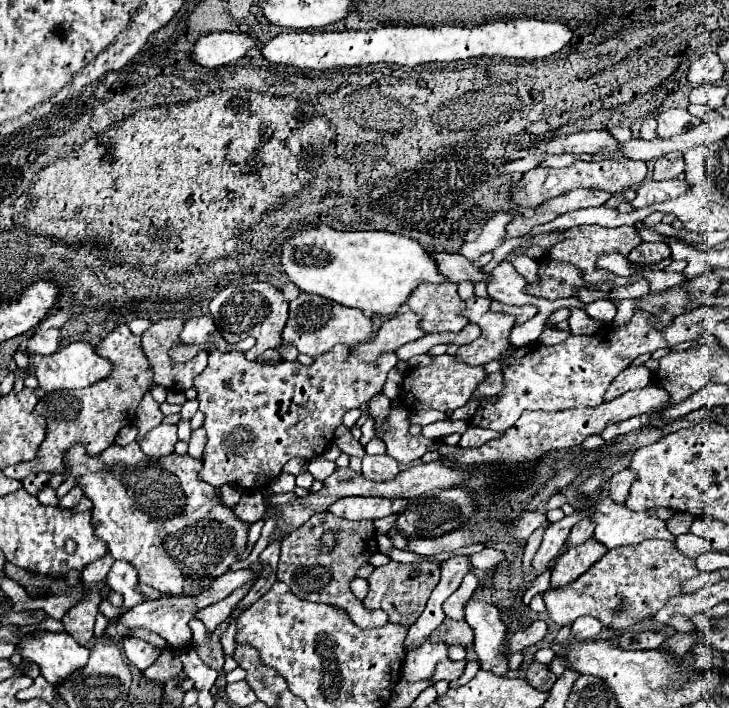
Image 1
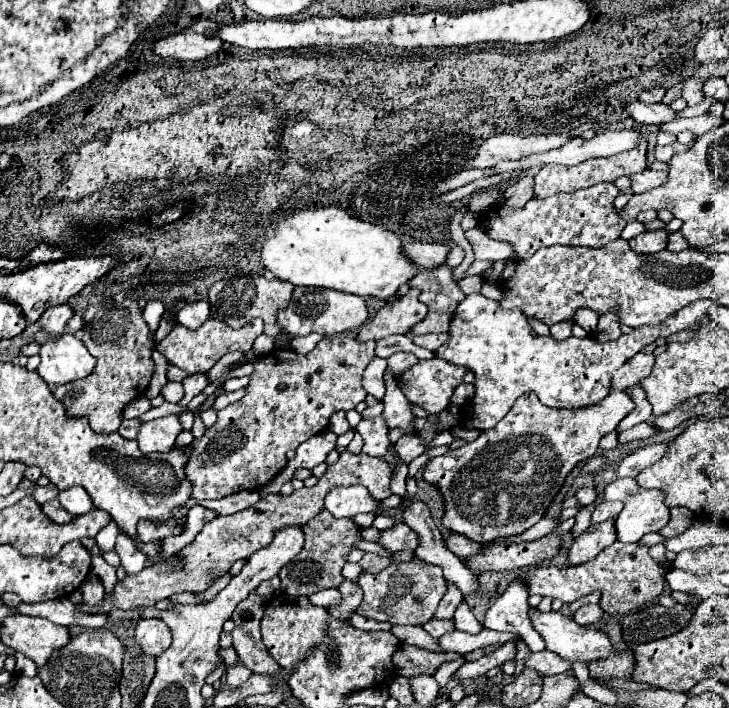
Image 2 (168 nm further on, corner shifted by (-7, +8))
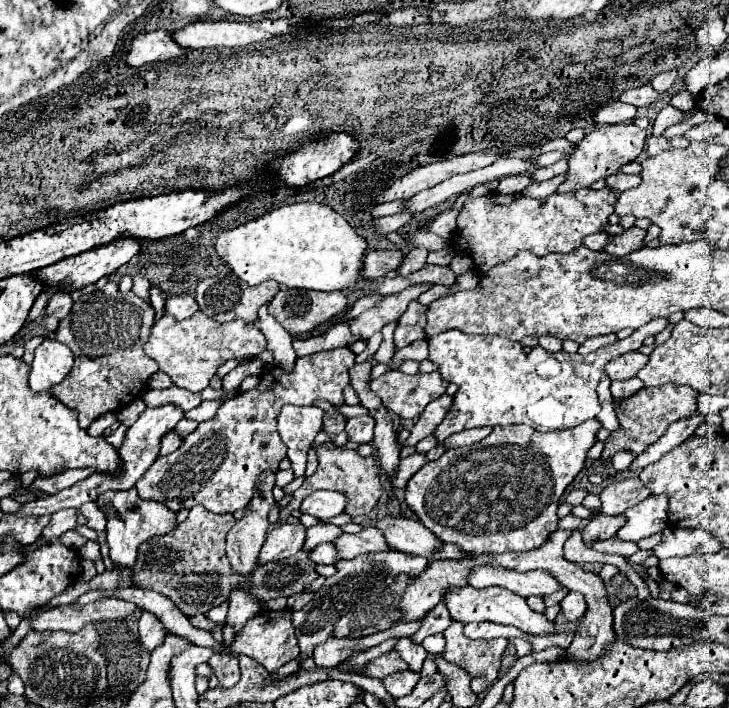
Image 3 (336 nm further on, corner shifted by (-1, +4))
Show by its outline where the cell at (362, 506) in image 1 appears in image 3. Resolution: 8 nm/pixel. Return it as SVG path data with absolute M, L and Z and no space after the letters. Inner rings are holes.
M314 491L300 503L302 513L310 513L318 519L330 519L334 515L340 515L344 513L344 507L346 499L336 491Z

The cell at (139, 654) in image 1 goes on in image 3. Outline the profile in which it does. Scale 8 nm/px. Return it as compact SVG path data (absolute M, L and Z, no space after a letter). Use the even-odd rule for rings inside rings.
M142 611L142 617L140 617L138 623L140 623L140 639L142 639L142 645L148 651L154 651L160 643L164 643L166 629L160 623L160 619L156 619L156 615L152 615L148 611Z

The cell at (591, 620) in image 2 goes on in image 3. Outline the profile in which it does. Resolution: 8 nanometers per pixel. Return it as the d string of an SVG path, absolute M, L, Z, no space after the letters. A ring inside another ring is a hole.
M570 591L570 593L562 599L560 607L562 607L562 613L564 613L564 617L566 617L568 621L578 621L578 619L584 615L586 599L584 599L584 595L580 595L580 593L576 593L576 591Z

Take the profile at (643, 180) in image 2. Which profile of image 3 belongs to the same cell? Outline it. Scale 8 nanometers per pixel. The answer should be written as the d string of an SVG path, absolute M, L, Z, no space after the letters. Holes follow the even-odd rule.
M616 173L616 175L610 175L604 179L606 185L612 189L612 191L626 191L626 189L632 189L640 183L640 175L624 175L624 173Z

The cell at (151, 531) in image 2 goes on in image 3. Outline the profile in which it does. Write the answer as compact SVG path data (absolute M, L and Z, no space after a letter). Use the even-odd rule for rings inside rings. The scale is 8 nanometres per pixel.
M128 489L128 491L108 491L98 495L96 499L98 507L110 505L110 509L106 509L106 535L108 535L108 545L110 545L110 559L118 565L132 565L136 561L136 551L138 545L148 541L152 535L164 535L168 531L174 529L174 517L176 513L168 511L168 507L164 507L164 503L156 503L156 501L142 501L136 493L136 489Z

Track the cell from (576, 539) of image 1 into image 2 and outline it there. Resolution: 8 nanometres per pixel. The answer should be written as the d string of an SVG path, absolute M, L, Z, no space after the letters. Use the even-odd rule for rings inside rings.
M602 501L596 505L596 509L592 511L592 523L602 523L606 519L614 519L614 515L618 515L622 511L622 503L620 501Z

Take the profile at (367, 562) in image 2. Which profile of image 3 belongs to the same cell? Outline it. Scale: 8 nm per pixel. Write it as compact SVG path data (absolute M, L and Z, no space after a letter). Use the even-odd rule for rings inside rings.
M400 551L364 553L364 555L358 555L348 561L338 561L336 573L324 581L324 585L314 593L314 597L300 611L292 613L292 625L296 631L296 639L298 639L298 647L300 647L302 657L294 659L292 663L286 663L276 673L272 673L272 677L284 679L284 675L292 675L292 671L298 671L300 659L312 655L312 647L316 647L316 643L330 639L332 637L332 629L330 629L332 623L336 623L336 619L346 615L350 611L350 607L356 605L360 599L384 591L402 573L408 577L416 577L416 575L420 575L420 571L424 571L424 567L428 567L426 557L416 557L416 555L408 555L408 553L400 553Z

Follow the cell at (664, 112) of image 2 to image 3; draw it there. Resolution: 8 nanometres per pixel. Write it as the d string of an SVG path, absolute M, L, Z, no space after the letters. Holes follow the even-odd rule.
M614 101L614 103L604 105L600 111L596 111L592 119L600 125L616 125L616 123L628 123L634 117L636 117L636 107L634 105Z

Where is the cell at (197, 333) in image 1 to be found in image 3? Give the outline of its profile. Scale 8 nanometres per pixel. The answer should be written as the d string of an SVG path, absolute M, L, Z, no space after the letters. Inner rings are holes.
M174 295L166 299L166 313L174 315L176 319L188 319L198 311L198 303L190 295Z

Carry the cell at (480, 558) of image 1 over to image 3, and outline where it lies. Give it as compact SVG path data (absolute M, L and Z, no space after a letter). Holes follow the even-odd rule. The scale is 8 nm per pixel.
M382 517L374 523L376 529L382 531L384 541L388 543L390 549L410 553L410 555L420 555L426 557L436 551L436 547L442 545L432 531L428 531L420 521L416 519L406 519L406 517Z

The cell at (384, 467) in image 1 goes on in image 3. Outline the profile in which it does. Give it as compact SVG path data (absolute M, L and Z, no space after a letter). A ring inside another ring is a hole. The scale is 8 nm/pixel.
M362 415L362 417L350 417L346 421L346 433L350 437L350 441L356 443L370 443L374 437L374 419L370 415Z

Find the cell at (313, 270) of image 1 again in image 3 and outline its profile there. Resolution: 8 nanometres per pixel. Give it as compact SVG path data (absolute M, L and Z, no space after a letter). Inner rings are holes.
M318 203L286 205L246 225L220 231L212 247L224 265L248 285L274 279L286 287L314 291L342 291L354 285L360 279L360 259L366 255L366 239L342 215Z

